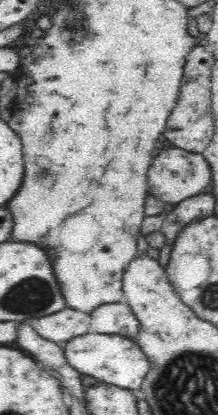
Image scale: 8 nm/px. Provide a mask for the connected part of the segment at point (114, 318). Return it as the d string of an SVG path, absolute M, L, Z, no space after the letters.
M126 302L103 303L89 313L92 329L103 334L123 335L134 339L139 322Z

